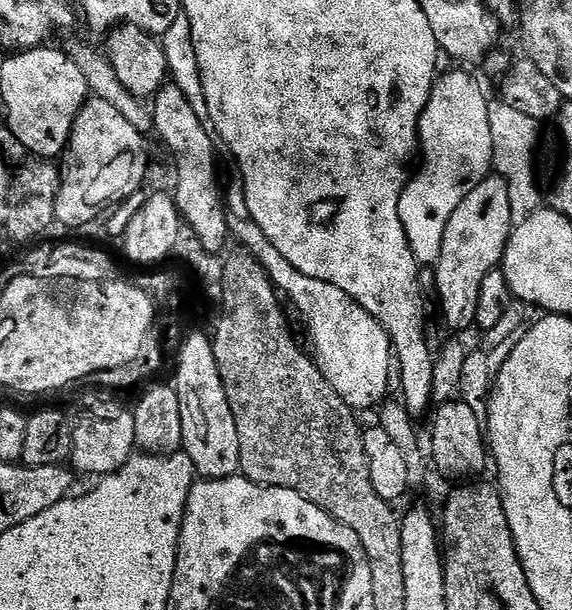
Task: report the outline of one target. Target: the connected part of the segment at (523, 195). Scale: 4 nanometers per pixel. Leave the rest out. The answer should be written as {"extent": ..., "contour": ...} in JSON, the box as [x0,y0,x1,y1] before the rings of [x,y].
{"extent":[488,98,544,224],"contour":[[[501,98],[490,100],[488,120],[492,122],[494,139],[493,167],[497,175],[506,179],[508,202],[512,202],[512,218],[515,224],[519,224],[544,204],[544,192],[538,189],[538,172],[534,169],[534,155],[542,140],[543,125],[536,118],[528,118],[528,114],[520,114],[520,110],[508,106]]]}

